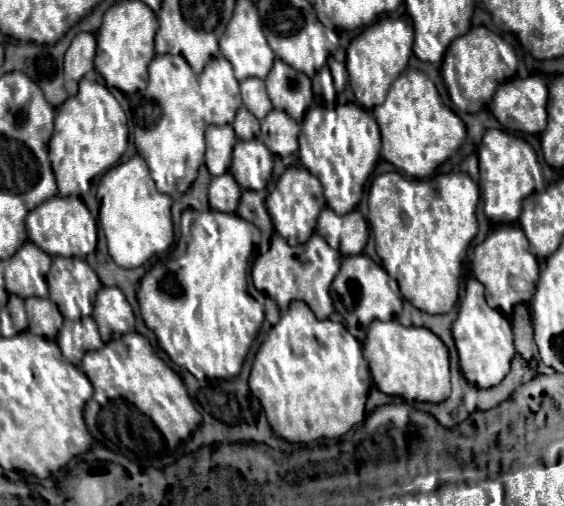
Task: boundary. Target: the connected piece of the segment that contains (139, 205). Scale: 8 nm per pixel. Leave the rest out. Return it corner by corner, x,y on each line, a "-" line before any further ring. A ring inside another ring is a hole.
134,155
130,161
108,169
100,181
98,195
102,197
98,219
108,241
110,257
116,261
116,265
128,269
140,267
152,255
162,253
172,245
172,197
156,189
148,165
140,155

